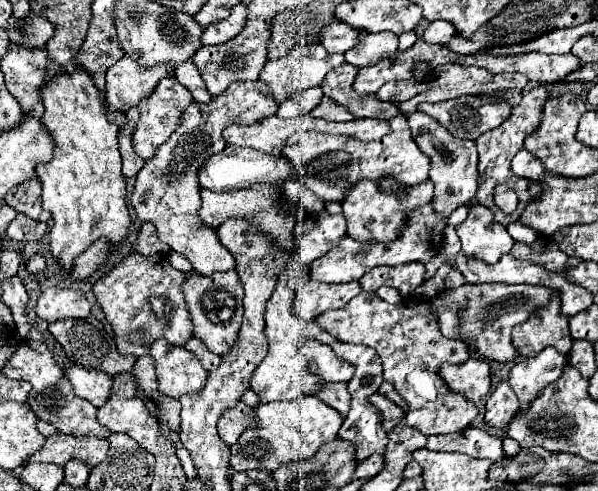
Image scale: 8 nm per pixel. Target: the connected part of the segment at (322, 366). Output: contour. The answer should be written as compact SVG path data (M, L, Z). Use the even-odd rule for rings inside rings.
M314 339L306 341L304 345L304 355L308 361L308 369L318 375L324 381L344 381L348 383L354 377L354 367L350 363L346 363L344 359L338 359L334 355L334 351L328 345L322 345Z

